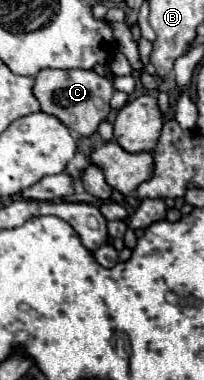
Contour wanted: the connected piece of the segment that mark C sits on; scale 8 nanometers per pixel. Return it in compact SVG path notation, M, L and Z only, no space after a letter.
M41 70L35 78L33 92L41 104L41 112L59 118L69 130L91 136L97 132L101 120L111 114L109 100L115 92L113 80L107 76L99 76L93 70Z

